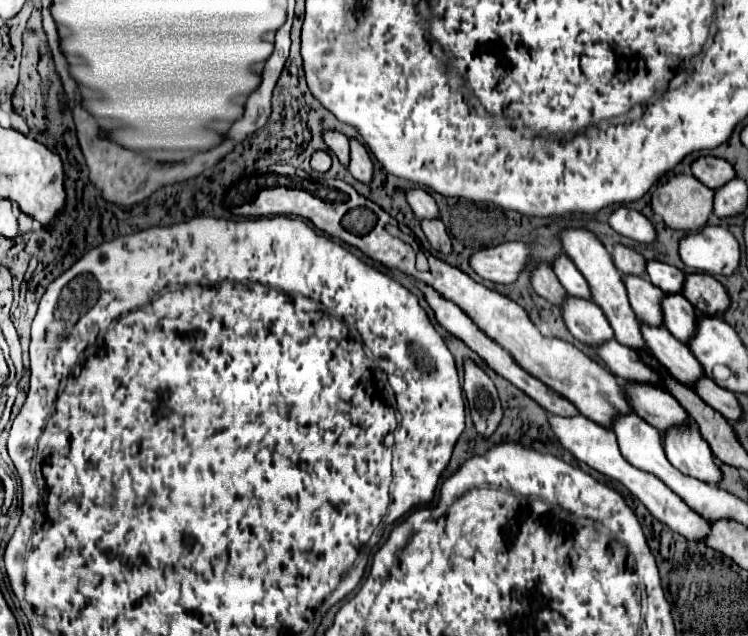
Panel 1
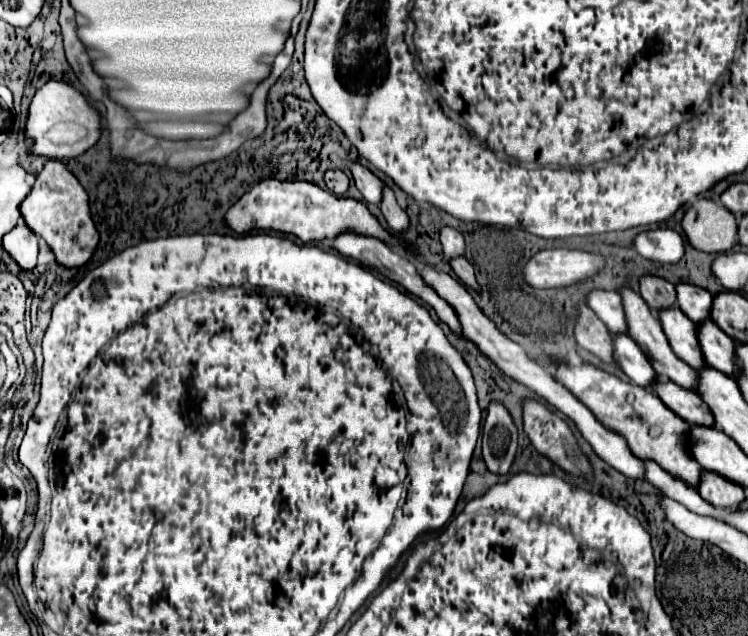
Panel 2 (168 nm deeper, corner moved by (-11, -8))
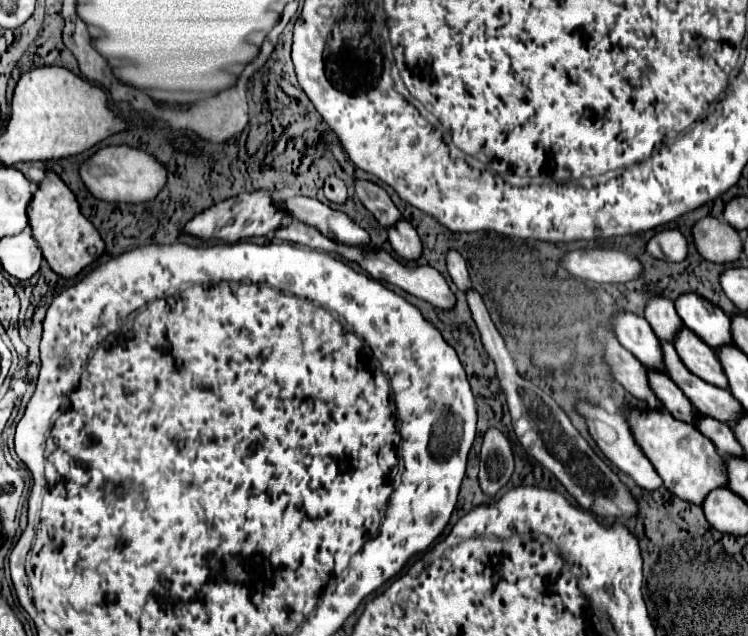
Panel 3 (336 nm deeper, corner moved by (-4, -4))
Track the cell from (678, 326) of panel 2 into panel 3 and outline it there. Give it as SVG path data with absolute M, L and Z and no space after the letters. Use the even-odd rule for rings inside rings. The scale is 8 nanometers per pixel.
M683 328L677 334L677 340L673 342L673 346L689 372L693 372L701 380L705 380L717 388L729 386L729 382L725 380L721 362L717 360L717 354L709 346L705 346L705 342L697 334L689 332L689 328Z

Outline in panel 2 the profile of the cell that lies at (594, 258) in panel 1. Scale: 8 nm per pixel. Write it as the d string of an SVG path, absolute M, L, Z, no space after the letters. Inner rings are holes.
M618 288L620 290L620 298L622 298L622 304L624 304L624 316L626 316L626 324L628 324L628 336L632 340L636 340L636 344L640 344L640 348L644 350L644 354L648 356L652 368L656 370L656 374L660 378L666 378L666 380L672 380L676 384L680 384L682 388L690 388L694 390L696 388L696 372L684 364L670 348L664 332L662 332L662 326L660 322L656 320L654 312L648 308L648 304L644 304L642 296L638 292L634 292L632 288Z

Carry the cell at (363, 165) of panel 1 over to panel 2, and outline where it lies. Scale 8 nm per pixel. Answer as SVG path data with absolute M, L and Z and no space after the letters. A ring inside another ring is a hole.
M384 184L384 188L382 188L380 210L382 210L382 214L384 214L386 222L388 222L388 226L390 226L396 234L400 234L402 230L408 228L408 216L406 216L404 210L396 204L396 198L394 198L392 188L388 188L386 184Z

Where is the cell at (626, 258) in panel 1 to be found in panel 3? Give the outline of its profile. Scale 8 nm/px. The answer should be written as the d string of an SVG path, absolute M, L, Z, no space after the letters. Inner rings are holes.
M663 296L651 298L645 308L645 320L651 324L659 340L673 342L677 332L683 328L681 318L675 312L675 304Z

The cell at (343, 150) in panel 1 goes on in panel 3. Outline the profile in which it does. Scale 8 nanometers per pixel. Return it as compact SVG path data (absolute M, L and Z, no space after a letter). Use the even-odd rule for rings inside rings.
M357 180L355 182L355 194L363 202L363 206L377 218L377 222L383 228L391 228L403 218L399 208L387 196L387 192L381 186L373 184L373 182Z

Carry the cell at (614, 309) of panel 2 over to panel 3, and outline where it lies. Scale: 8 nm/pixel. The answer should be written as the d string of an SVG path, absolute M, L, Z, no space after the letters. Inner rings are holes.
M619 312L613 316L613 324L621 346L627 348L645 368L661 374L667 372L659 338L655 336L653 328L649 328L645 318L631 312Z

